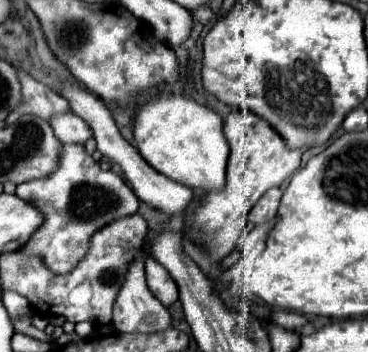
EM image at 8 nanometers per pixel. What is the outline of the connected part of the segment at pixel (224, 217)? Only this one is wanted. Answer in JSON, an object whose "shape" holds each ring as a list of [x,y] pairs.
{"shape":[[[234,107],[234,111],[224,119],[224,135],[230,143],[226,187],[222,193],[206,193],[202,205],[186,221],[188,233],[198,243],[208,247],[216,259],[224,259],[236,247],[236,241],[246,227],[246,213],[268,189],[280,187],[282,181],[300,167],[302,155],[308,151],[306,147],[290,149],[266,119],[256,113],[246,113],[238,107]]]}

